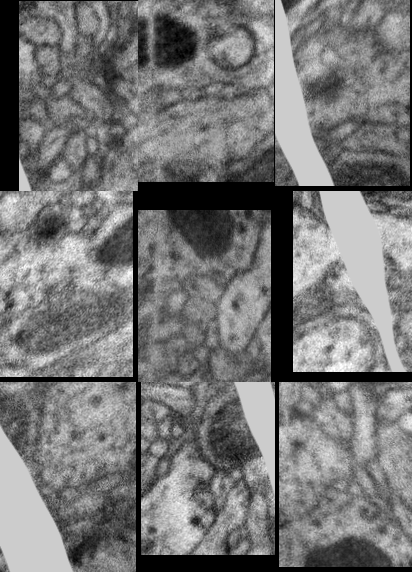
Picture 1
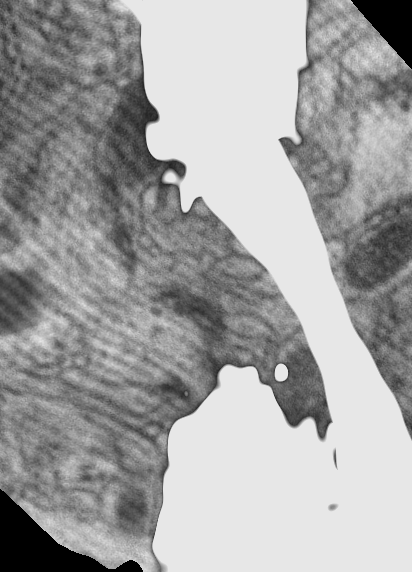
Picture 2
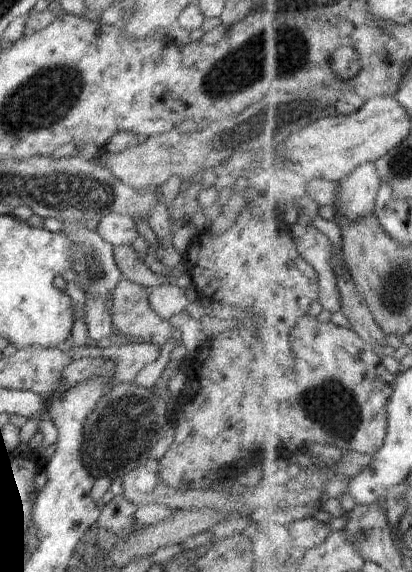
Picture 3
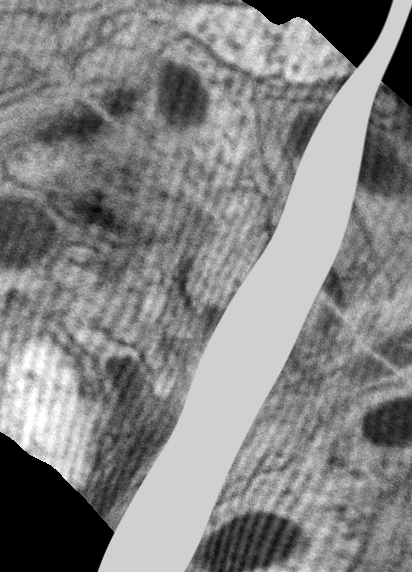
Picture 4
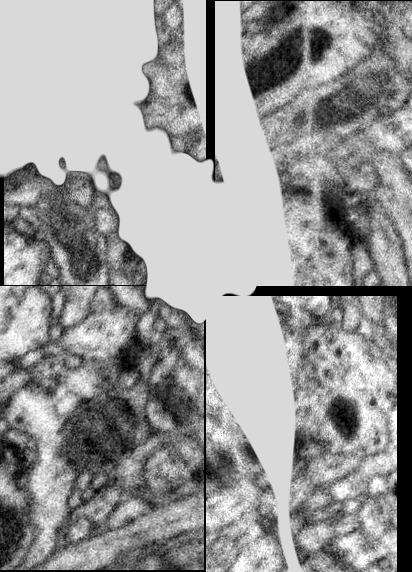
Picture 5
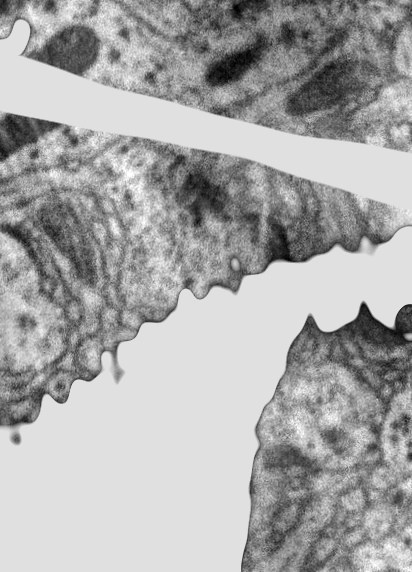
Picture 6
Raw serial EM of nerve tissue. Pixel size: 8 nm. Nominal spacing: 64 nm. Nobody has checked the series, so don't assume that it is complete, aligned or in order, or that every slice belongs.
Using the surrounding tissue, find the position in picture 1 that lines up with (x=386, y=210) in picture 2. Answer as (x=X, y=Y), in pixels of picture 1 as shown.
(x=317, y=219)

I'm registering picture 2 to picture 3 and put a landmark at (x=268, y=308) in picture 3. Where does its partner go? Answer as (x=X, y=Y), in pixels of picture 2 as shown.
(x=116, y=327)

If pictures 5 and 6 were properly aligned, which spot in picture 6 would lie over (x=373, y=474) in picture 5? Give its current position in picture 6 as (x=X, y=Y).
(x=368, y=489)

